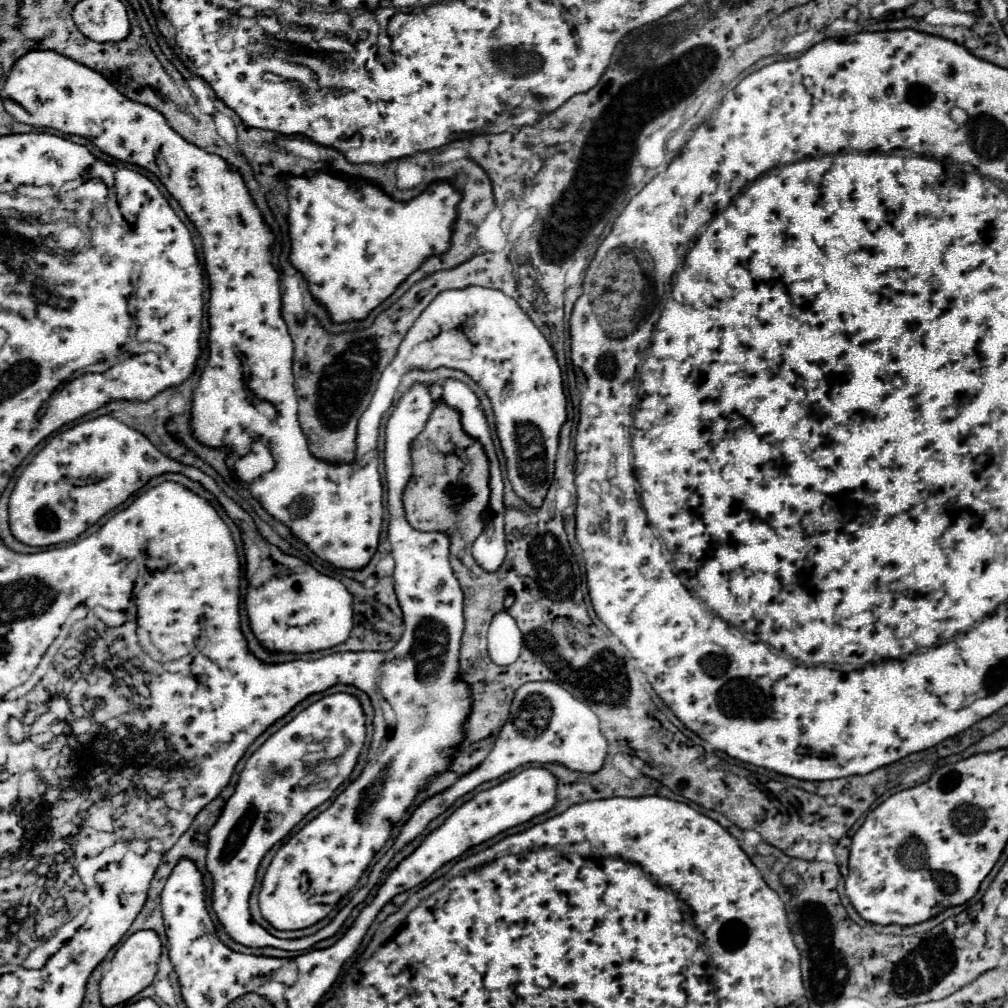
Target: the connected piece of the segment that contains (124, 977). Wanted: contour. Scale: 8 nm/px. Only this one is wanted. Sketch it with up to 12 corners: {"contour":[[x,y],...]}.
{"contour":[[134,932],[100,980],[104,1006],[152,984],[160,938]]}

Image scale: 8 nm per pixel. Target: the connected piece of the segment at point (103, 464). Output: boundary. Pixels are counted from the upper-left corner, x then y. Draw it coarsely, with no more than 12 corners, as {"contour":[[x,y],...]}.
{"contour":[[112,416],[58,432],[8,504],[12,536],[70,542],[150,478],[212,476]]}

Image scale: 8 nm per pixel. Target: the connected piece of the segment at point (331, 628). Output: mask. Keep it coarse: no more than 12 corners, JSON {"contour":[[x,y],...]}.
{"contour":[[306,564],[246,594],[252,632],[318,652],[352,630],[352,594]]}

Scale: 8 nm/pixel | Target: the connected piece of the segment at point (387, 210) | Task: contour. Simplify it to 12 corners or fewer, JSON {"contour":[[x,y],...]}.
{"contour":[[286,176],[290,262],[334,322],[450,246],[460,192]]}

